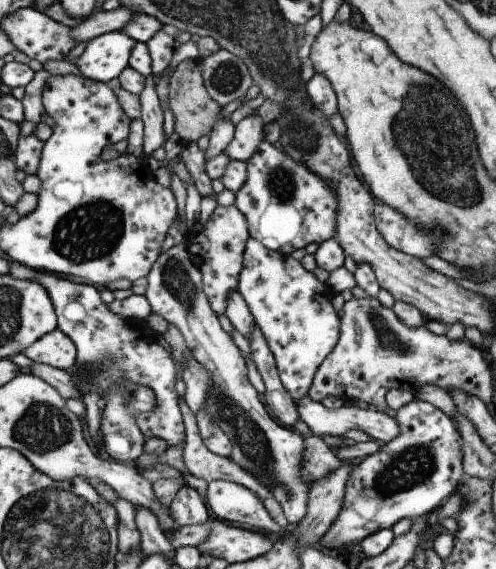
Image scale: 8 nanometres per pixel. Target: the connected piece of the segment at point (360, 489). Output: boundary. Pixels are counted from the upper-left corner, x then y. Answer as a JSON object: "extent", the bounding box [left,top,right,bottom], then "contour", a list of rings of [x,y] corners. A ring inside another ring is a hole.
{"extent":[318,398,465,551],"contour":[[[414,398],[399,408],[393,418],[400,426],[400,434],[362,462],[353,462],[342,510],[319,541],[318,548],[332,551],[350,548],[350,544],[360,544],[379,530],[391,529],[402,518],[414,521],[426,516],[456,493],[465,479],[462,437],[442,410]]]}

